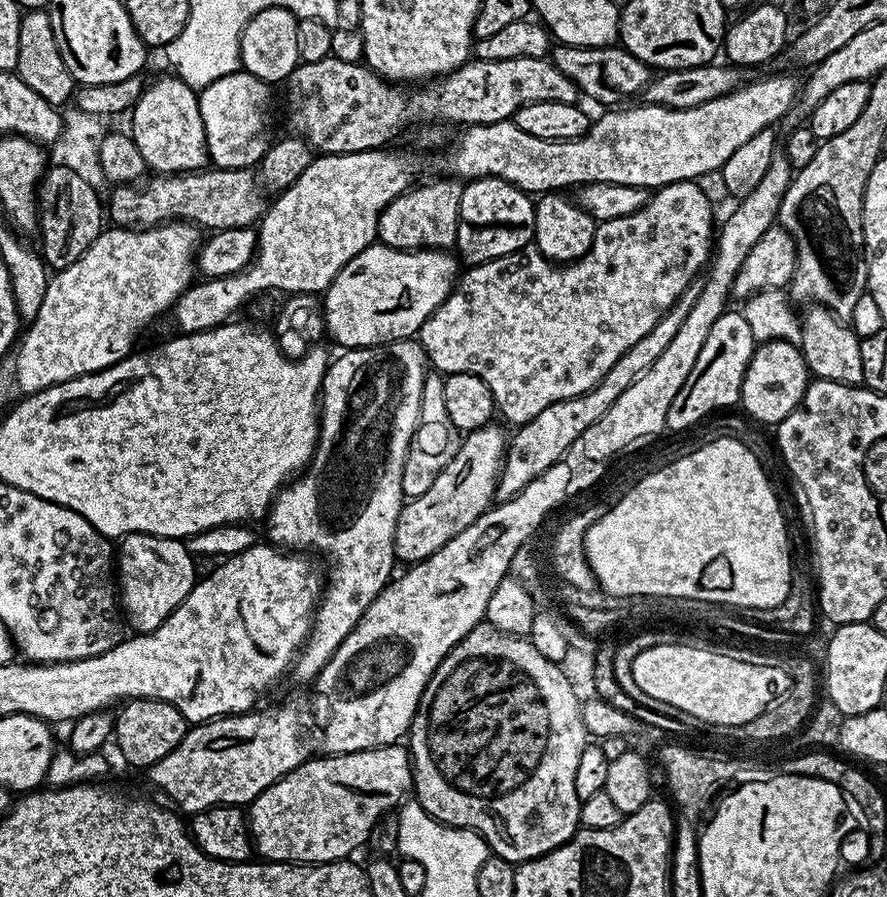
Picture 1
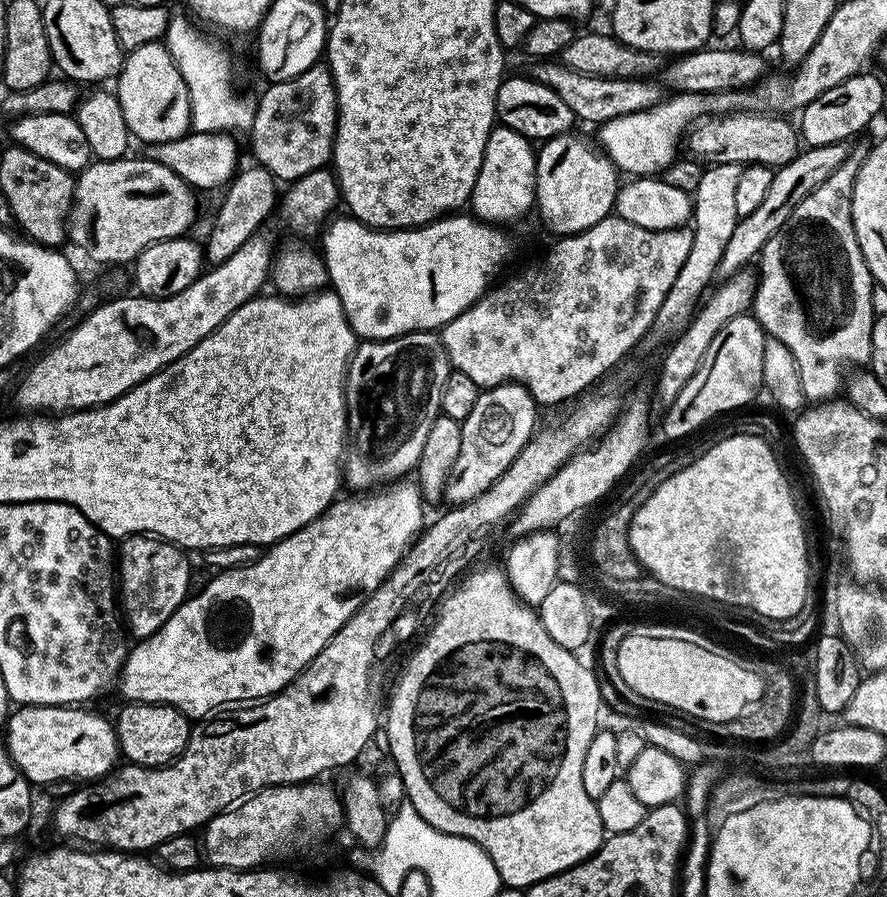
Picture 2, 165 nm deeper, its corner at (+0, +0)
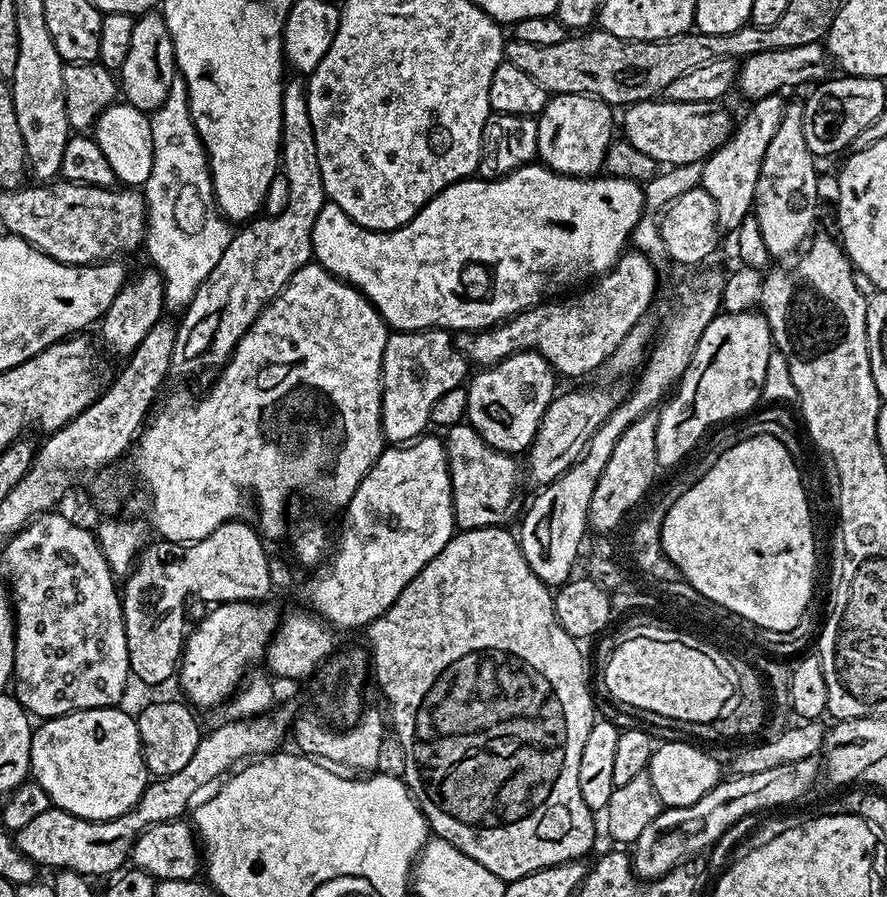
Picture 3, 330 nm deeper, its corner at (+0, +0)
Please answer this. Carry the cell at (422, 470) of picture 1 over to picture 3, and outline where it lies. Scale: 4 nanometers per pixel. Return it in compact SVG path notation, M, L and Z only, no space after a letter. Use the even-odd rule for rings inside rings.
M467 422L453 424L447 429L446 447L457 529L507 525L516 508L517 457L490 446L476 427Z

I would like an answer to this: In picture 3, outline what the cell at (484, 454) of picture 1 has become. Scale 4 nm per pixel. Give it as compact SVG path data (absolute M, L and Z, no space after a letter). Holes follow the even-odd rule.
M531 350L516 352L496 364L481 367L477 372L480 373L476 377L473 375L466 384L467 423L474 425L478 434L500 452L523 453L532 444L553 396L557 395L557 373L542 353Z

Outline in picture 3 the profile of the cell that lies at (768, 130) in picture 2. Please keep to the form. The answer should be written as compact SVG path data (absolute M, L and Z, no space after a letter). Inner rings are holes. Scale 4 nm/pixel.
M663 98L638 101L629 104L623 109L624 132L623 139L630 142L630 146L642 150L642 154L650 154L657 165L675 166L677 164L689 164L690 162L703 162L717 152L728 141L728 137L734 131L734 116L724 109L723 103L711 100L710 102L670 102Z

